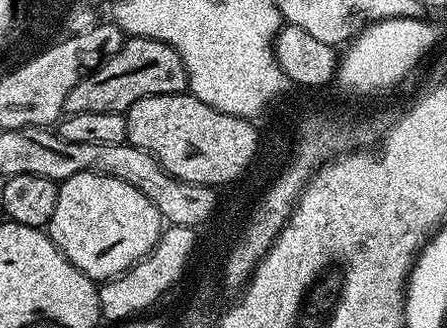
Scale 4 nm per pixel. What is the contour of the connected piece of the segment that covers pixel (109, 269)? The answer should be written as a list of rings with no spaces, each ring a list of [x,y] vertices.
[[[95,172],[72,174],[58,184],[56,210],[48,225],[50,241],[95,282],[113,280],[144,259],[162,237],[161,214],[128,182]]]

